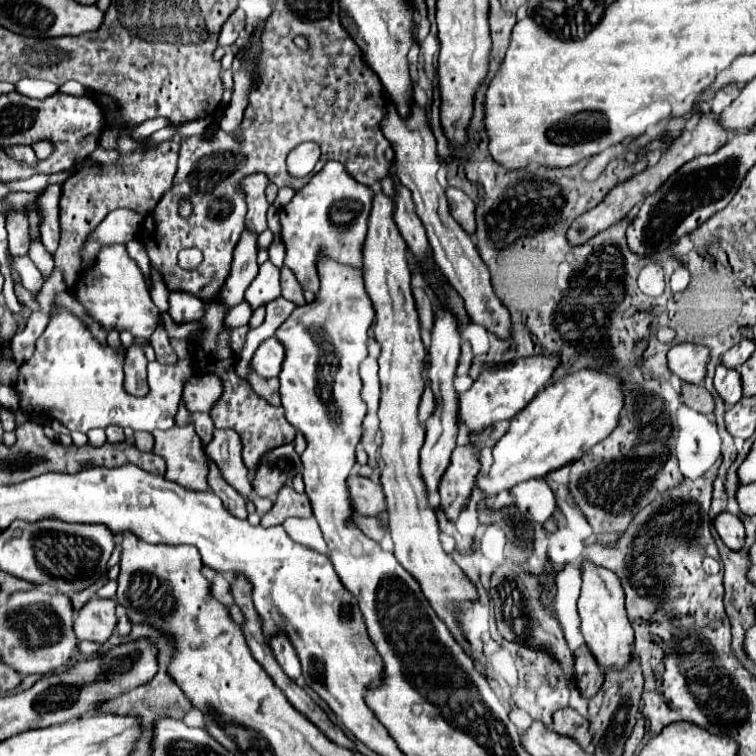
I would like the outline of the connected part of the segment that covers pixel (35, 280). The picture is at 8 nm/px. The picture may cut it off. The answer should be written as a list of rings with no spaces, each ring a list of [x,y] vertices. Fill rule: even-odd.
[[[13,256],[15,270],[19,273],[23,286],[33,293],[39,292],[44,279],[29,256]]]

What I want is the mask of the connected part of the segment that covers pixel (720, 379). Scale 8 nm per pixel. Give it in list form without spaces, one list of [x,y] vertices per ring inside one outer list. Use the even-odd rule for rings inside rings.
[[[717,366],[715,372],[715,390],[723,398],[725,406],[733,406],[741,400],[741,378],[737,370],[727,370],[725,366]]]

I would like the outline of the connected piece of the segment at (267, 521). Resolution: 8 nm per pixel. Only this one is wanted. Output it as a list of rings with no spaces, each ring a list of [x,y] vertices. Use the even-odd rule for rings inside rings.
[[[285,484],[283,490],[279,490],[277,500],[271,508],[271,512],[267,512],[261,518],[261,526],[277,526],[283,524],[287,518],[291,516],[299,516],[299,518],[309,518],[311,516],[311,504],[309,498],[305,494],[297,494],[293,490],[293,486]]]

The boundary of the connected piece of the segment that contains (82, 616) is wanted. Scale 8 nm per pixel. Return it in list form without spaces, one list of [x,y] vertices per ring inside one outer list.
[[[91,598],[81,610],[75,620],[75,636],[79,640],[89,642],[105,642],[117,626],[115,616],[115,602],[103,598]]]

